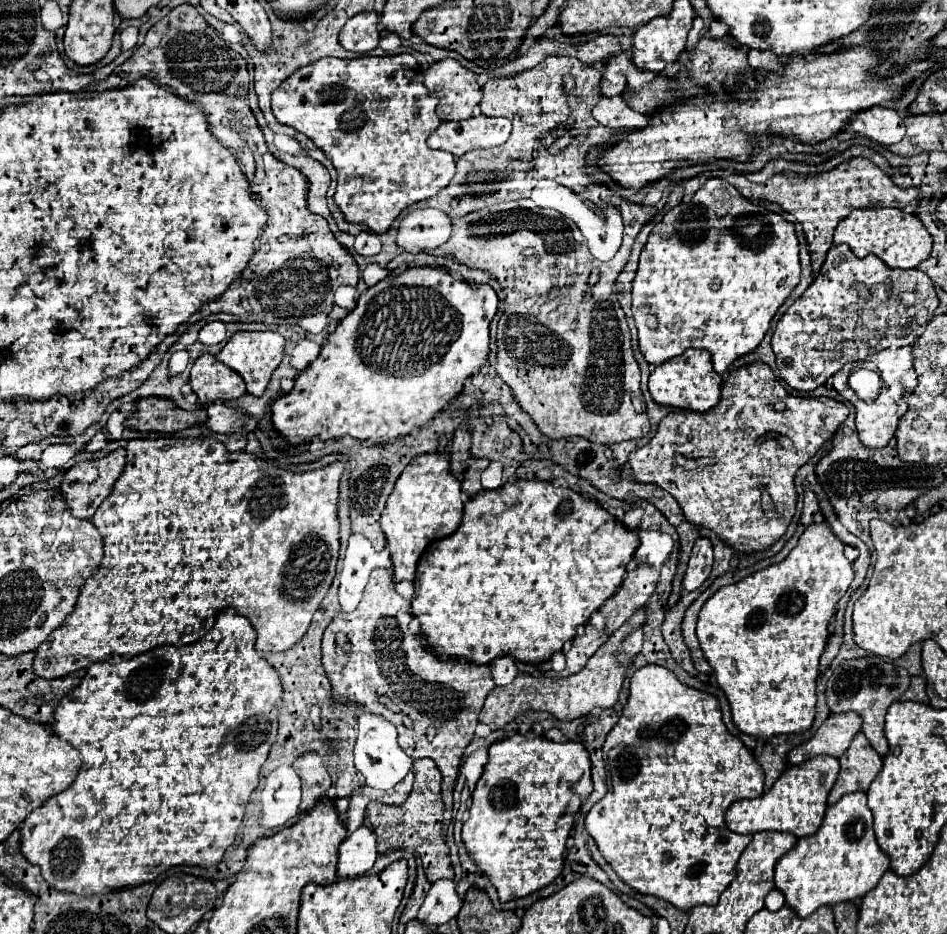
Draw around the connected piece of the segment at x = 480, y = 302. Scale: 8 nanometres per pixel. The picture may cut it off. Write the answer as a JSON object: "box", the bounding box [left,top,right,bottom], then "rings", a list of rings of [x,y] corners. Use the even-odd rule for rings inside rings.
{"box":[272,267,498,443],"rings":[[[412,267],[402,271],[400,275],[390,275],[388,279],[368,287],[356,307],[338,323],[336,331],[330,335],[330,343],[326,347],[322,347],[320,355],[316,357],[316,361],[312,361],[304,371],[298,373],[296,381],[294,381],[294,389],[290,393],[286,393],[284,397],[280,397],[278,401],[274,401],[272,405],[272,423],[274,427],[292,443],[304,443],[304,441],[312,441],[316,435],[320,439],[338,439],[342,435],[352,435],[354,439],[384,439],[384,441],[394,441],[398,437],[404,437],[412,431],[412,427],[422,427],[426,425],[440,409],[444,409],[464,387],[464,381],[474,375],[488,359],[490,355],[490,347],[488,347],[488,325],[492,321],[492,317],[496,315],[498,309],[498,297],[494,293],[494,289],[484,283],[484,285],[472,285],[468,281],[456,281],[446,269],[442,267]]]}

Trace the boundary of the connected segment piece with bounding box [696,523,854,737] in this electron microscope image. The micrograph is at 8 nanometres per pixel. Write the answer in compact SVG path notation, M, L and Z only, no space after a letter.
M812 523L800 535L790 555L746 579L722 587L702 607L696 635L700 647L714 669L718 685L732 707L734 725L754 737L772 737L780 733L804 733L816 715L816 677L818 661L828 639L828 621L836 611L838 599L848 591L854 579L850 561L844 557L844 543L826 523Z

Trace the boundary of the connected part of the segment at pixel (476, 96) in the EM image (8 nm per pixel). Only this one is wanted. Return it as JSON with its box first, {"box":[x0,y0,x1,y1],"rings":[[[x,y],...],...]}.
{"box":[424,57,482,121],"rings":[[[450,57],[430,65],[424,85],[430,95],[438,97],[438,117],[442,121],[460,121],[472,117],[472,111],[482,97],[480,85],[476,83],[476,73]]]}

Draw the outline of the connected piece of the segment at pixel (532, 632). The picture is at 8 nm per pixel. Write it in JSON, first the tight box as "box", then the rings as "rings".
{"box":[412,479,638,665],"rings":[[[520,479],[516,483],[506,483],[498,489],[484,489],[464,505],[464,517],[460,527],[450,537],[440,539],[434,549],[428,549],[420,557],[414,581],[416,591],[412,599],[412,613],[418,617],[422,633],[428,639],[428,645],[440,657],[458,657],[478,665],[490,663],[500,655],[512,655],[514,659],[524,663],[544,661],[550,659],[554,651],[560,651],[562,645],[576,635],[576,627],[588,623],[590,615],[596,609],[600,609],[600,605],[606,599],[614,595],[636,547],[638,547],[638,533],[634,529],[628,529],[624,523],[618,523],[602,505],[598,505],[592,499],[586,499],[582,493],[576,493],[570,487],[554,487],[550,481],[538,481],[538,479]]]}

